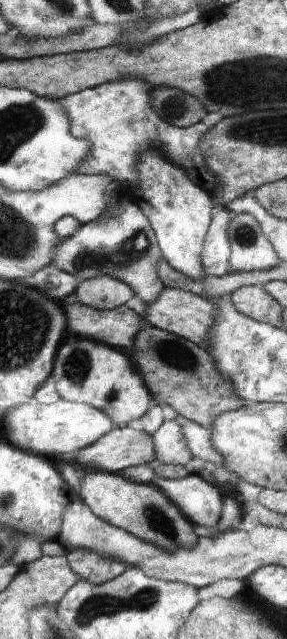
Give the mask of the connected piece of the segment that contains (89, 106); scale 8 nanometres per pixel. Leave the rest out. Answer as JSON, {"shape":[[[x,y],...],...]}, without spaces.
{"shape":[[[128,77],[128,79],[110,81],[110,83],[84,89],[68,95],[68,97],[62,97],[58,101],[60,107],[68,113],[68,119],[72,125],[72,135],[84,137],[92,143],[92,153],[88,155],[88,161],[84,161],[84,165],[80,165],[82,167],[80,174],[104,173],[104,175],[110,175],[110,177],[118,179],[120,183],[124,183],[126,191],[130,185],[136,185],[136,181],[138,181],[135,168],[138,153],[148,147],[158,147],[158,149],[164,149],[164,152],[168,153],[168,157],[172,161],[176,161],[176,165],[186,169],[188,177],[192,177],[192,181],[196,185],[202,187],[214,198],[216,189],[218,189],[216,177],[212,177],[212,173],[208,171],[208,167],[204,163],[204,155],[200,151],[200,141],[204,139],[204,135],[210,133],[210,129],[222,119],[222,116],[220,113],[209,113],[202,121],[186,128],[170,125],[168,121],[158,117],[156,111],[152,109],[150,99],[148,99],[150,88],[151,86],[146,81]]]}

